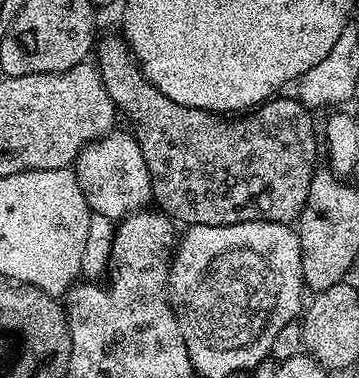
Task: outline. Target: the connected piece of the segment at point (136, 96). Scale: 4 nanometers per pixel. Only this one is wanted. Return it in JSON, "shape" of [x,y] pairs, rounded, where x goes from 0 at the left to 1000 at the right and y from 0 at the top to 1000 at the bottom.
{"shape":[[[337,90],[295,93],[270,106],[267,114],[267,175],[290,235],[301,246],[306,265],[318,270],[320,286],[331,296],[340,294],[357,312],[373,323],[368,354],[382,368],[390,394],[401,405],[401,426],[412,437],[412,458],[418,460],[418,513],[426,534],[435,540],[437,556],[454,569],[471,569],[476,579],[507,595],[657,595],[680,585],[758,585],[760,590],[805,590],[816,593],[827,582],[833,563],[847,553],[847,532],[858,532],[858,500],[864,481],[880,450],[875,429],[886,421],[886,378],[891,389],[891,357],[875,349],[875,315],[869,294],[850,286],[847,278],[830,275],[819,265],[802,265],[788,257],[766,257],[741,265],[716,286],[713,299],[696,299],[682,312],[669,315],[657,325],[627,325],[627,312],[599,310],[588,296],[560,294],[543,283],[515,283],[490,267],[479,267],[468,257],[457,257],[457,246],[446,246],[446,235],[435,235],[401,204],[396,180],[387,177],[382,156],[365,140],[362,124],[354,119],[348,101]]]}

